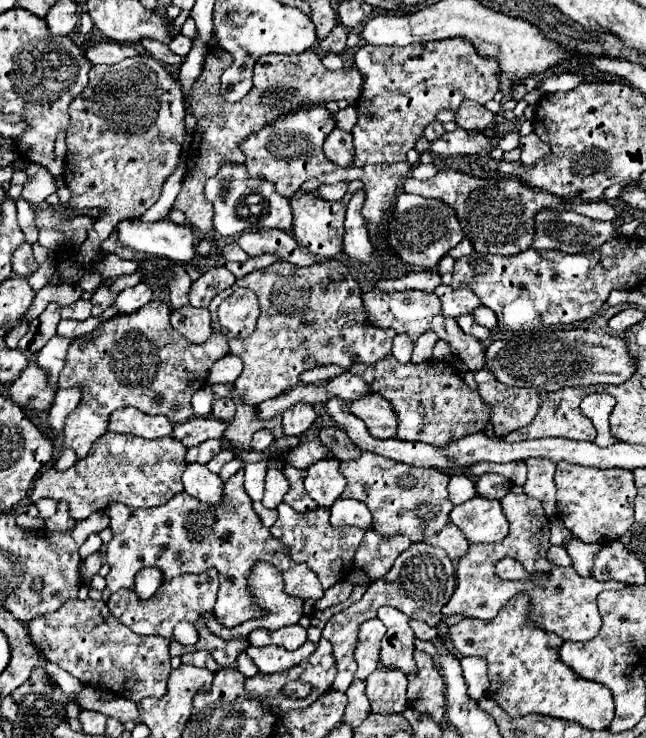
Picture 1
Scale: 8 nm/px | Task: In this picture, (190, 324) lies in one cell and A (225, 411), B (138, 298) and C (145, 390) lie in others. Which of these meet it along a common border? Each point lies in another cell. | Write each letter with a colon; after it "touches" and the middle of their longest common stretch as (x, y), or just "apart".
A: apart
B: apart
C: touches (182, 334)

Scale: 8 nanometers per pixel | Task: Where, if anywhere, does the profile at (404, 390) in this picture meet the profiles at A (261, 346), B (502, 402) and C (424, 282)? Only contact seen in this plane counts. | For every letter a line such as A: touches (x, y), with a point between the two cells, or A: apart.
A: touches (369, 363)
B: touches (486, 405)
C: apart

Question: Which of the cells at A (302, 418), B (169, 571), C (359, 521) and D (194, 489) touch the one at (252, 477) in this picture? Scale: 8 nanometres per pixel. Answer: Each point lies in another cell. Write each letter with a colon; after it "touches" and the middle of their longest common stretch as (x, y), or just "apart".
A: apart
B: touches (244, 486)
C: apart
D: apart

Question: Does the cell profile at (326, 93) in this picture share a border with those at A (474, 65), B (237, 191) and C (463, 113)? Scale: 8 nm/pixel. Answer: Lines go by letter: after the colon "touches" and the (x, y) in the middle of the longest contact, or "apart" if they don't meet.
A: touches (362, 84)
B: touches (204, 186)
C: apart

